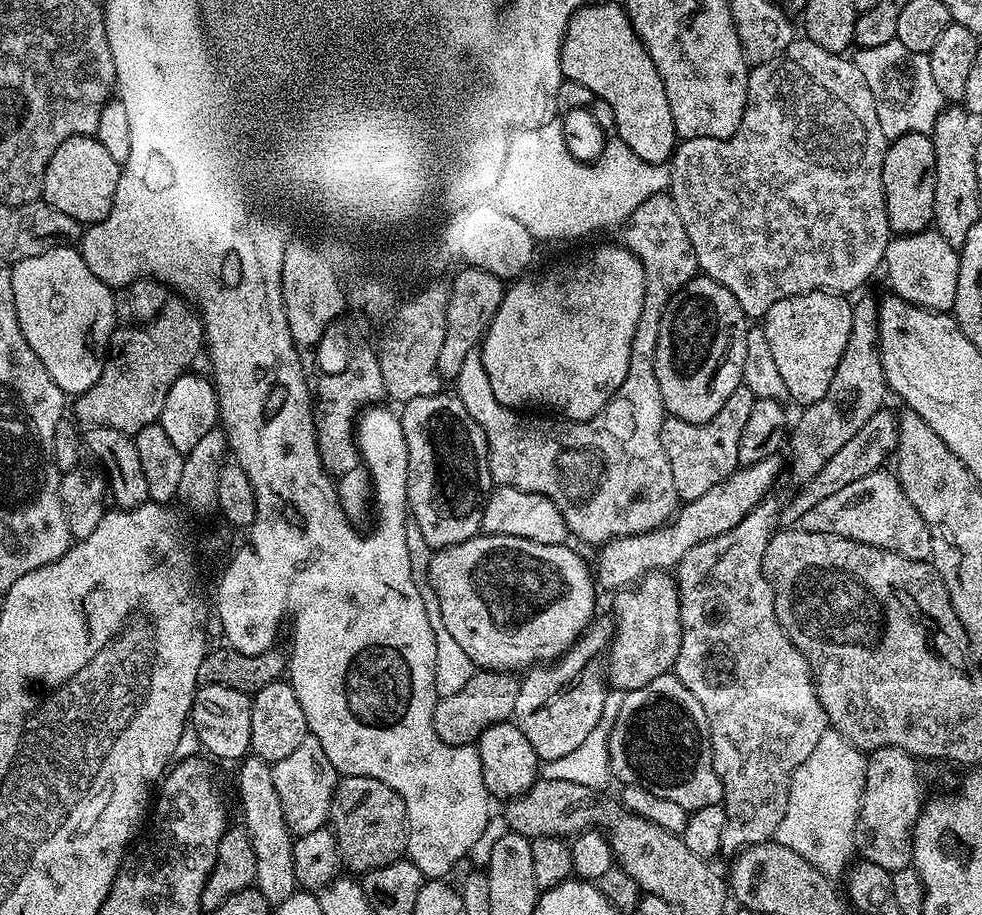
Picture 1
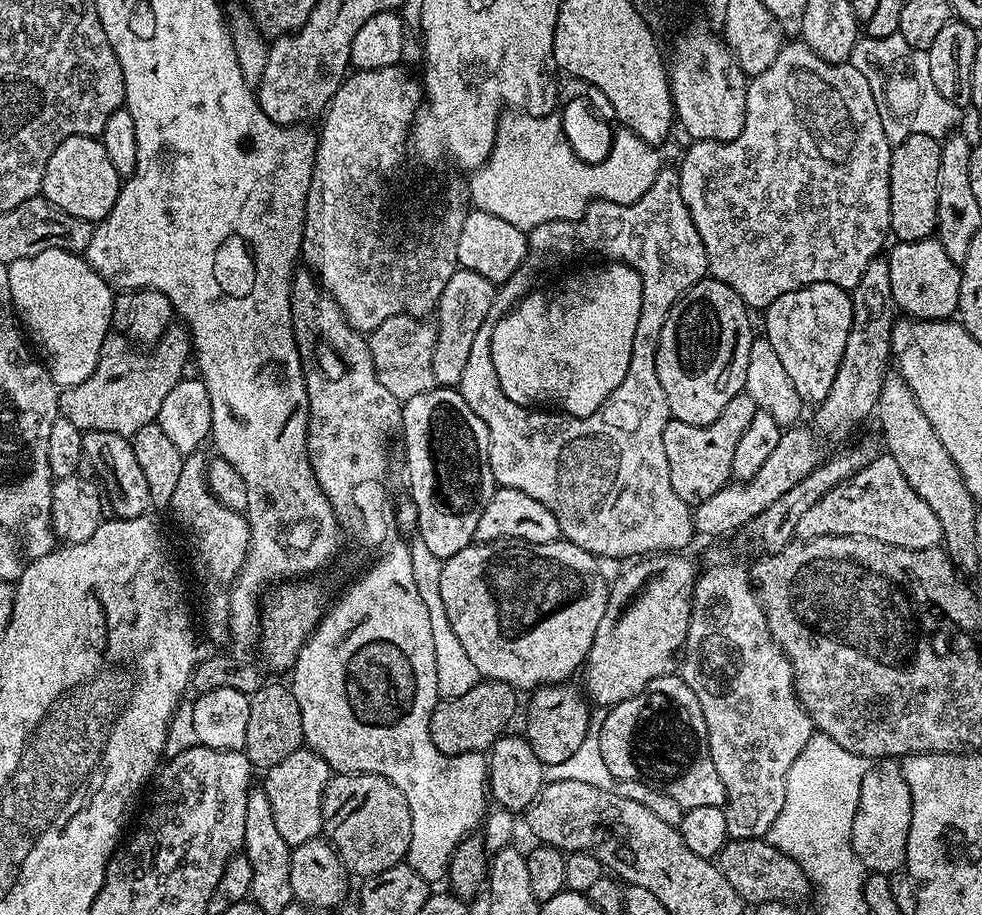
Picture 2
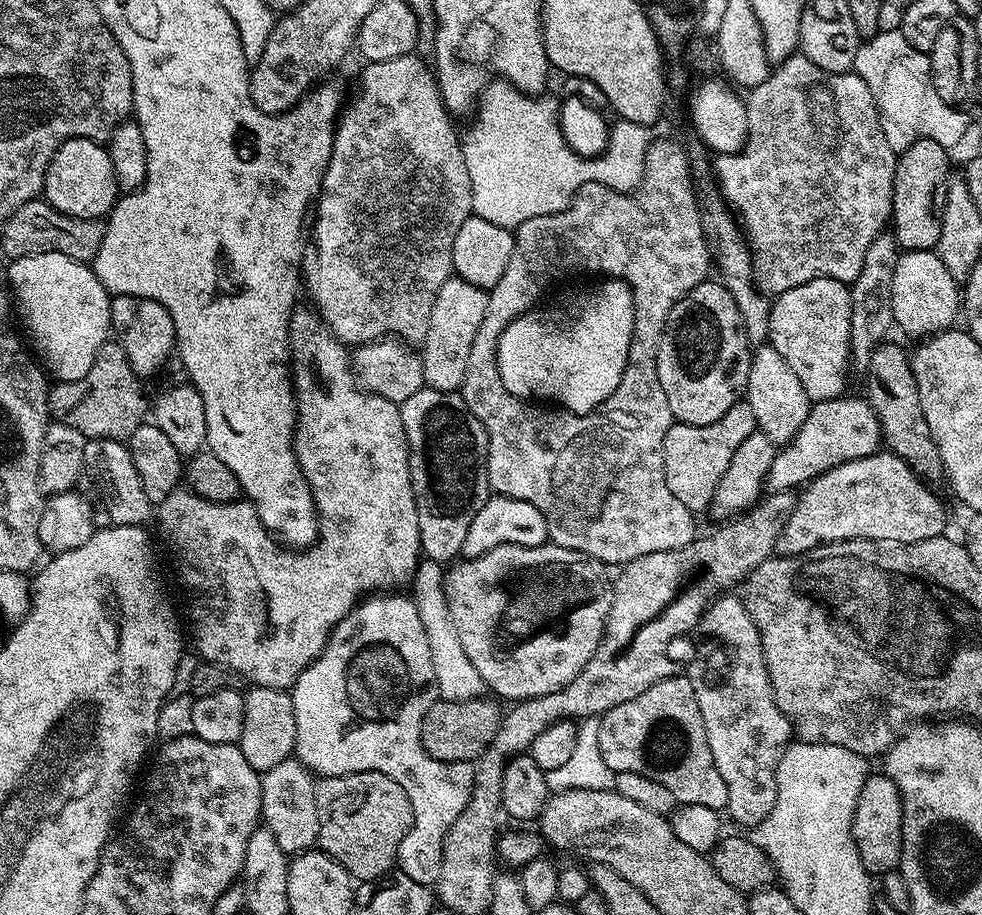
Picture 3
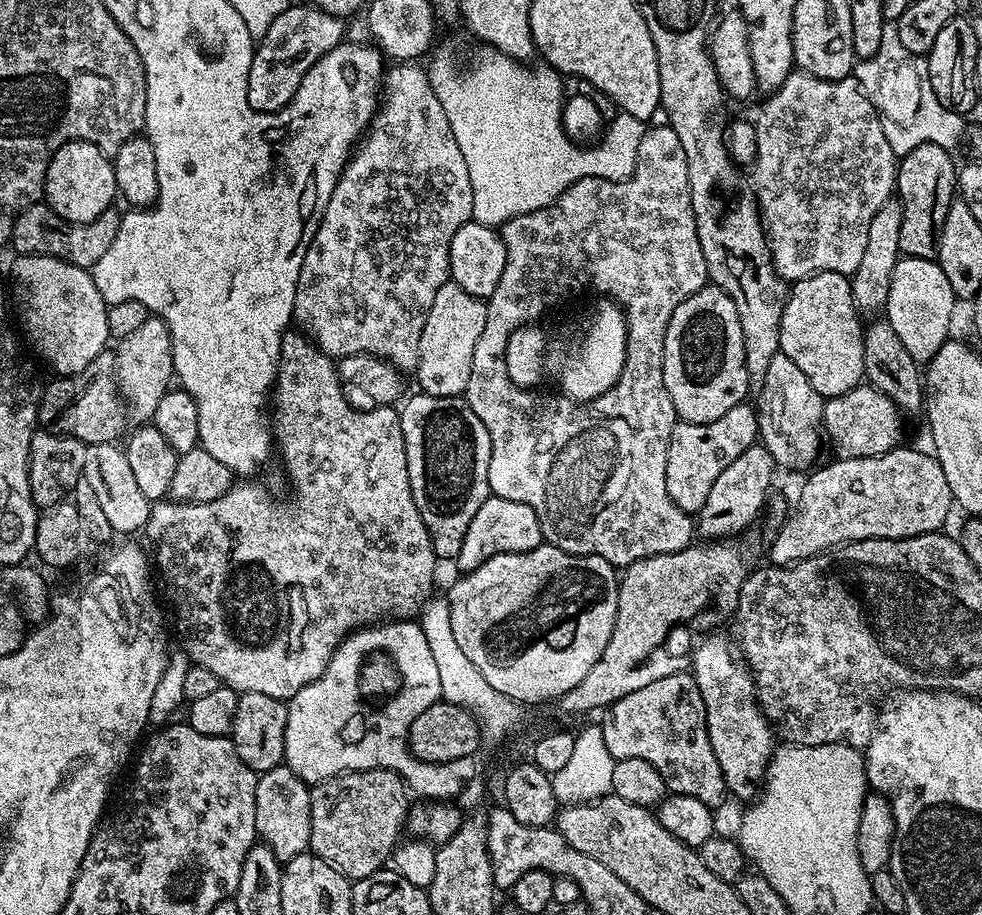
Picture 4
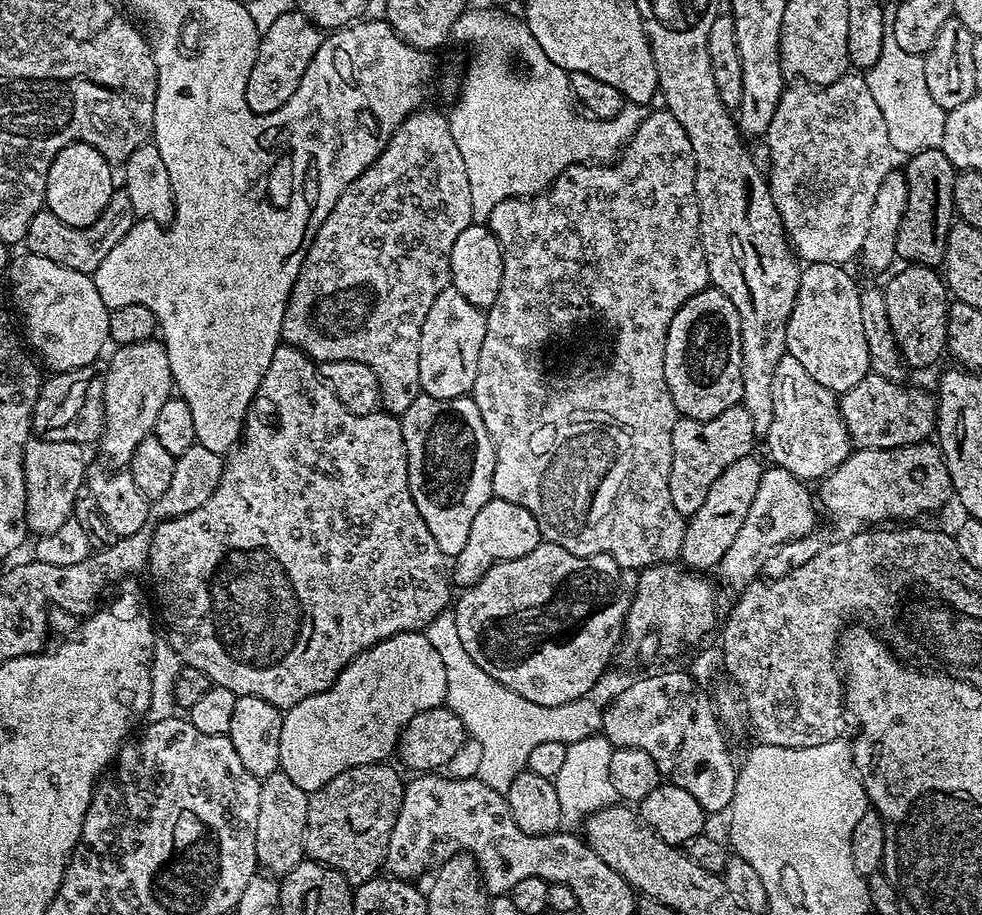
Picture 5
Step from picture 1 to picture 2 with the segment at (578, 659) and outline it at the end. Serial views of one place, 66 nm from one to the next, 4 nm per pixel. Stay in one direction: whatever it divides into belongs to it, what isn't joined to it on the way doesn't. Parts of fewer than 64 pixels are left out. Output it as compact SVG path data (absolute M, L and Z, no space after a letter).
M541 686L531 693L532 701L528 704L524 737L544 766L559 765L572 757L584 741L589 726L589 701L579 687L564 687L568 686Z

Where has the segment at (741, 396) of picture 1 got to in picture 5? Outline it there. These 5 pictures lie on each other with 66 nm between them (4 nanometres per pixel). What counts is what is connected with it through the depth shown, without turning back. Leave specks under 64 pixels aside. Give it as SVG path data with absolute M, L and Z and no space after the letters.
M743 403L736 404L730 410L722 410L718 418L677 419L672 435L674 458L670 462L670 502L674 502L674 510L685 518L692 516L694 510L702 507L706 493L722 475L722 470L738 462L738 458L749 455L753 451L752 443L757 443L757 440L750 410L746 410Z

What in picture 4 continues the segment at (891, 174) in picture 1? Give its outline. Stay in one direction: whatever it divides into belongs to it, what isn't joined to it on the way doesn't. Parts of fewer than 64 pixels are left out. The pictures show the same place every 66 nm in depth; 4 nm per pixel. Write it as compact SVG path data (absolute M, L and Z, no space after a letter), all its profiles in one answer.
M923 144L899 157L896 192L902 206L902 234L898 234L898 246L904 256L936 259L942 222L946 222L946 210L950 210L958 192L958 164L952 161L952 155L942 146Z

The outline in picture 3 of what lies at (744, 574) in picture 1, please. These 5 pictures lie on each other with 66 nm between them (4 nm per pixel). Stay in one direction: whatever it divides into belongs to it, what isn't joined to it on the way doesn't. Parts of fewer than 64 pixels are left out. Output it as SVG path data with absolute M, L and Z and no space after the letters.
M724 594L708 605L698 625L700 641L696 644L696 657L688 664L686 675L694 686L694 698L698 698L698 710L702 710L702 726L706 726L706 742L710 742L710 754L714 754L714 766L726 782L728 795L727 815L730 814L748 830L762 823L776 801L776 767L782 754L793 743L792 723L778 710L772 697L772 683L766 670L762 638L758 626L748 613L743 599L736 594Z

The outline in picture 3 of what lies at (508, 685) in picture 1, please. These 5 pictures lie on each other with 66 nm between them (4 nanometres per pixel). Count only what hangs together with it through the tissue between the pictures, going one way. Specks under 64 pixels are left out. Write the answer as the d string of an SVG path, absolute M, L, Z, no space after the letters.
M437 698L434 706L426 710L426 718L422 718L422 738L420 745L438 762L445 764L467 764L474 762L494 742L494 734L498 734L498 726L502 719L502 708L495 704L495 699L477 698L475 700L441 700Z

